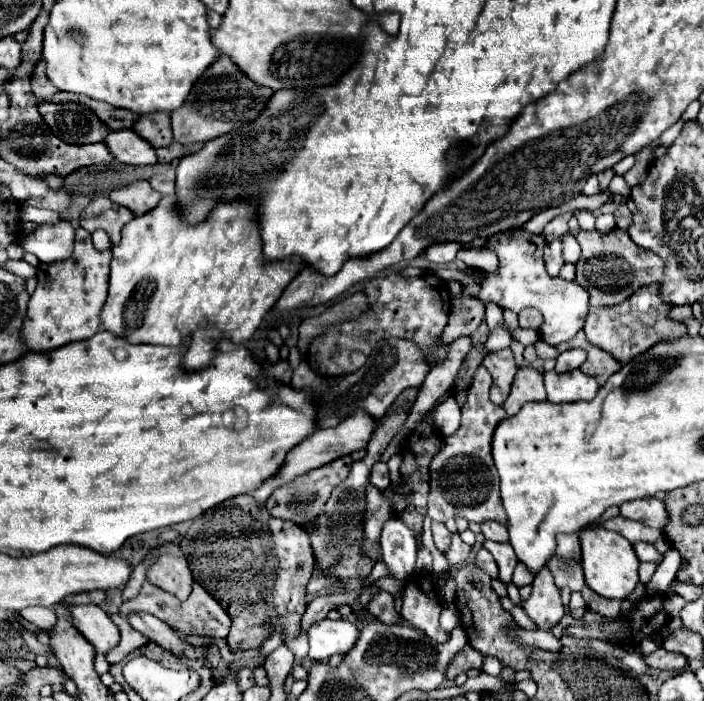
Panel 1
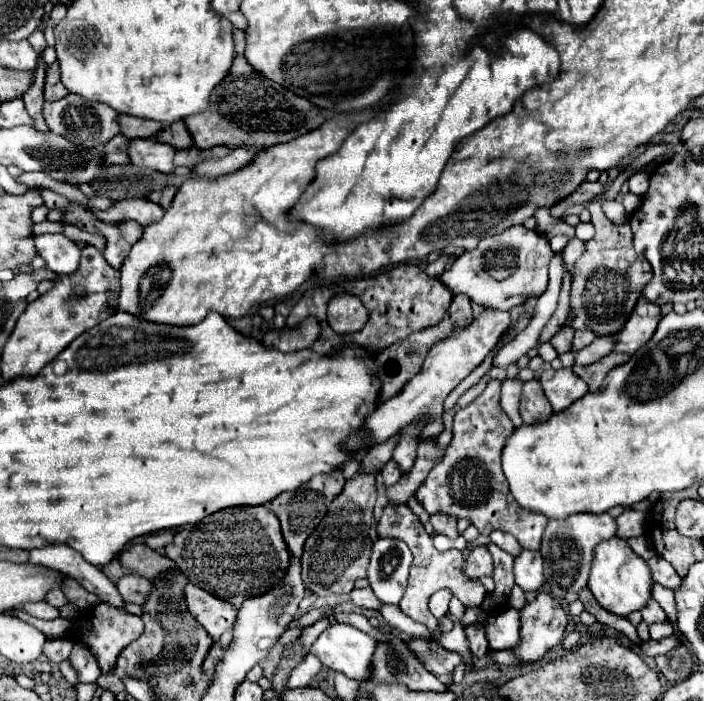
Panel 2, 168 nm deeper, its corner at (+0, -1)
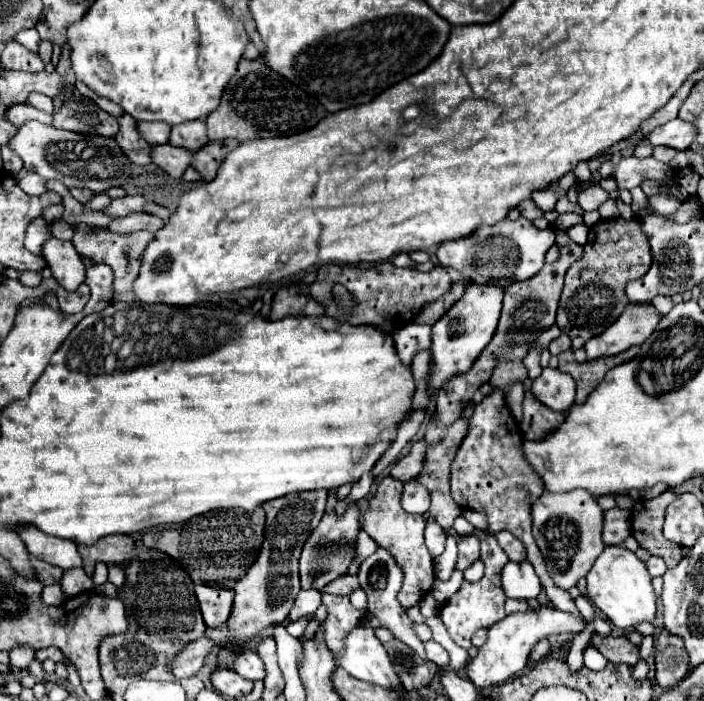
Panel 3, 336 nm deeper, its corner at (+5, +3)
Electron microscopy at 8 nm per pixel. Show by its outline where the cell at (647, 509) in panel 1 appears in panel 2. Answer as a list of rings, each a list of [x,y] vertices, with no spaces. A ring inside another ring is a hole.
[[[626,509],[620,517],[616,517],[616,527],[618,527],[616,537],[630,539],[630,537],[642,535],[644,533],[644,521],[646,521],[646,513]]]

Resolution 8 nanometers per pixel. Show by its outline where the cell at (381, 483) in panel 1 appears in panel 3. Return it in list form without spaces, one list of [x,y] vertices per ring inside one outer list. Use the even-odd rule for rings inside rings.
[[[417,439],[411,443],[411,451],[403,457],[399,457],[391,467],[389,467],[389,475],[393,479],[399,479],[403,483],[415,479],[419,475],[419,469],[423,465],[423,453],[427,449],[427,441],[425,439]]]

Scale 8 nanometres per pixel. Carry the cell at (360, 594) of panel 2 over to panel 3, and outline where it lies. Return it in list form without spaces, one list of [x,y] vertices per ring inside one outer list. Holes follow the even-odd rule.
[[[341,577],[339,581],[333,581],[331,585],[327,585],[327,589],[323,589],[323,593],[333,593],[333,595],[351,595],[355,589],[359,589],[359,581],[357,577]]]

